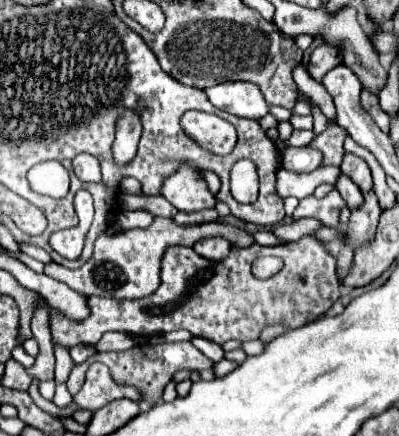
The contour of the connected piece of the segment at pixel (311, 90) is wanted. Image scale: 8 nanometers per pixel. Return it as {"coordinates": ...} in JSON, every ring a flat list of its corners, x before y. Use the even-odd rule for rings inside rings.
{"coordinates":[[298,64,298,68,294,68,294,80,296,80,296,86,298,86,306,96,310,96,312,104,316,104,316,106,324,112,324,116,328,118,328,122,336,120,334,102,330,100,330,94,326,92,326,88,324,88,322,84,314,82,314,80,308,76,308,72,306,72,306,68,304,68,302,64]]}

